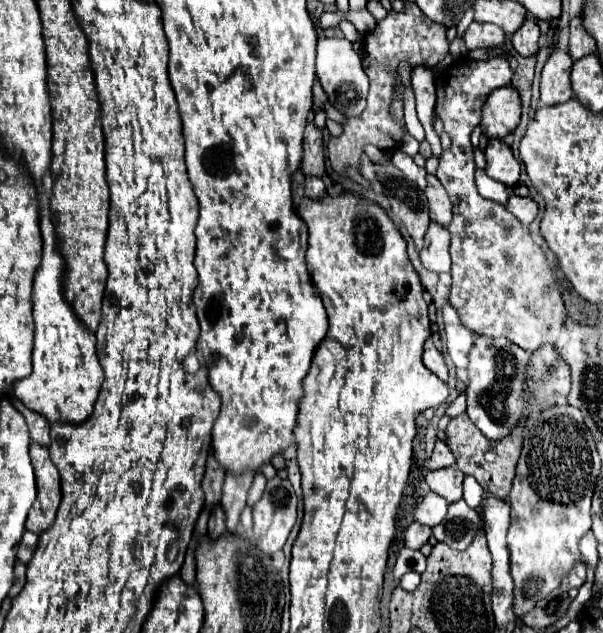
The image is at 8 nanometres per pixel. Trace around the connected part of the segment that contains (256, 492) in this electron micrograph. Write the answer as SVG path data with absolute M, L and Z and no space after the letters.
M258 472L258 474L254 476L252 488L250 488L250 492L248 492L248 504L250 504L250 506L252 506L252 504L262 496L264 486L266 486L266 478L264 478L264 474L262 474L262 472Z

